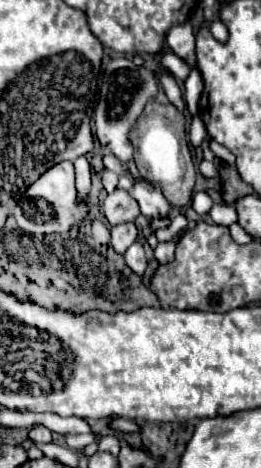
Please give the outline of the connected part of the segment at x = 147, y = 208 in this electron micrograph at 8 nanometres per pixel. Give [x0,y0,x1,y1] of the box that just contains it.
[130,180,170,220]

